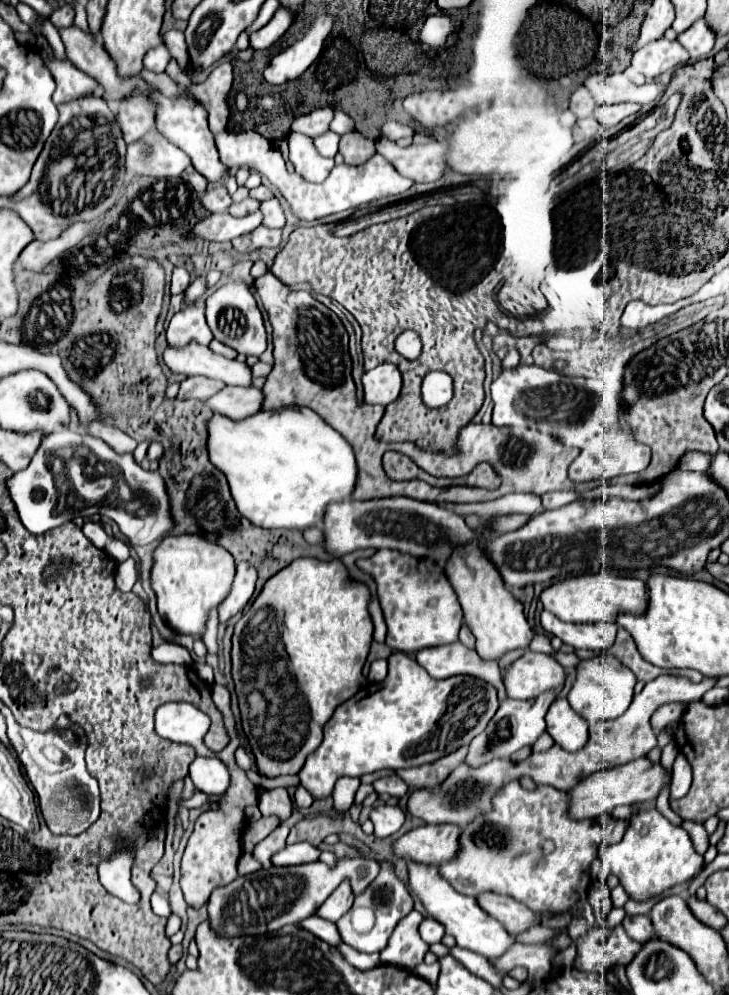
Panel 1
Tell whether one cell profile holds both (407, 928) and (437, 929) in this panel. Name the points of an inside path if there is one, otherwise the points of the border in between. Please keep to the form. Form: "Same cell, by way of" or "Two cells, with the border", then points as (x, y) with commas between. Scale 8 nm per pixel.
Two cells, with the border (424, 918), (424, 920), (421, 922), (421, 925), (419, 926), (418, 931), (421, 935), (421, 938), (429, 945)

